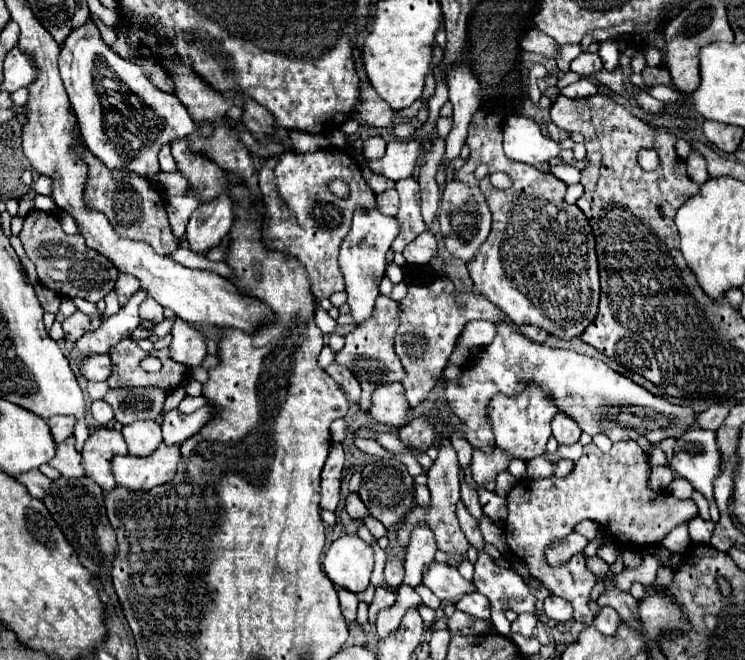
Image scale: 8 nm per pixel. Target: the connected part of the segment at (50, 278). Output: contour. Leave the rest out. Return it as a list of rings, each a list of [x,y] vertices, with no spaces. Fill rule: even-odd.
[[[33,210],[27,214],[23,230],[21,230],[21,242],[29,256],[29,260],[37,266],[37,274],[43,286],[51,288],[59,296],[67,298],[83,298],[89,302],[99,302],[105,298],[113,288],[119,272],[109,260],[103,260],[103,256],[83,242],[83,236],[67,236],[61,230],[61,224],[55,216],[47,212]]]

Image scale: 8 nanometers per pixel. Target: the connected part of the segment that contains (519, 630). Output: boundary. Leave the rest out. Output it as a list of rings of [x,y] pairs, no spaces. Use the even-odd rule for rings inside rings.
[[[519,614],[519,618],[511,624],[511,632],[529,638],[533,634],[535,624],[537,624],[537,618],[533,614]]]

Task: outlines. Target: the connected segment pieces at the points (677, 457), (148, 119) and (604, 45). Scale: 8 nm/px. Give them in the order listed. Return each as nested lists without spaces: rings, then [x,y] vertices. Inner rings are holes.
[[[689,428],[673,448],[671,468],[689,480],[695,490],[699,490],[711,506],[711,520],[717,523],[720,514],[713,498],[713,480],[719,476],[719,448],[715,442],[715,432]]]
[[[93,20],[75,28],[61,46],[59,72],[79,120],[83,144],[111,170],[123,168],[151,180],[159,172],[157,154],[161,146],[191,132],[203,136],[211,136],[213,132],[211,124],[197,126],[175,94],[161,92],[137,64],[123,60],[107,48]]]
[[[607,40],[607,42],[601,42],[601,48],[599,48],[599,58],[603,62],[603,68],[613,72],[617,66],[619,66],[619,50],[615,46],[613,40]]]

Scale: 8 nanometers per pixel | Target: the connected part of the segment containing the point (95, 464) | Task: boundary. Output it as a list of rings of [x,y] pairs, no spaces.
[[[111,428],[95,430],[83,448],[85,476],[93,478],[106,492],[115,488],[115,478],[111,476],[111,460],[117,454],[127,454],[127,444],[121,432]]]

